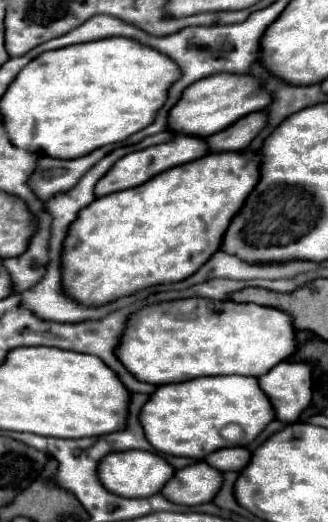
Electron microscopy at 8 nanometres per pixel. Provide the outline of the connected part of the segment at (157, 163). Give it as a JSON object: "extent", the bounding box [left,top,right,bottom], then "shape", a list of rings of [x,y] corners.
{"extent":[97,135,209,197],"shape":[[[173,135],[171,141],[161,143],[161,145],[153,145],[141,151],[133,151],[129,155],[125,155],[123,159],[119,159],[111,171],[97,183],[97,197],[115,193],[115,191],[123,191],[123,189],[131,189],[131,187],[139,187],[141,183],[149,181],[151,177],[175,167],[175,165],[183,165],[189,161],[195,161],[203,155],[209,153],[209,147],[205,143],[205,137],[195,137],[195,135]]]}

